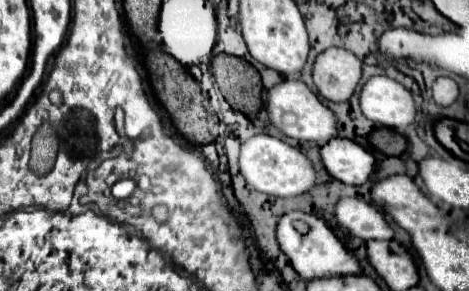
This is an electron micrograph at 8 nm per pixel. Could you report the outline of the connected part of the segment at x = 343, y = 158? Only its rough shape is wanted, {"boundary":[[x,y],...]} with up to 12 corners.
{"boundary":[[343,137],[321,147],[325,169],[347,185],[377,171],[375,157]]}

